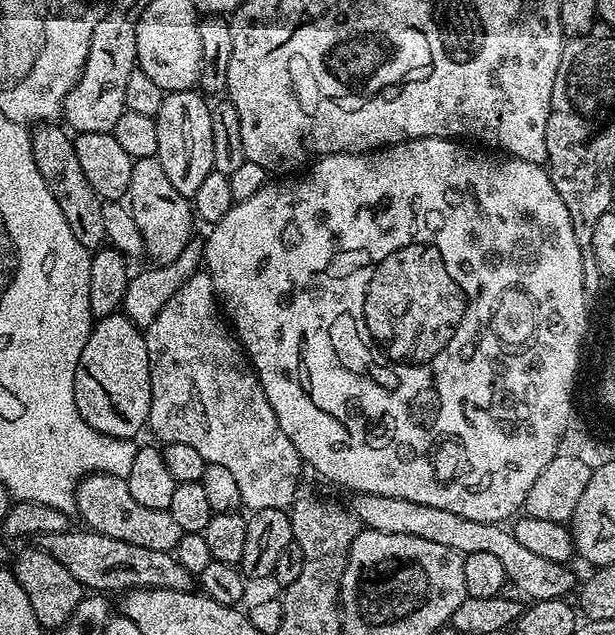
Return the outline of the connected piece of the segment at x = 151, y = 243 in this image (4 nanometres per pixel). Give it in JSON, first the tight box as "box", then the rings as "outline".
{"box":[127,157,196,266],"outline":[[[157,157],[135,160],[127,199],[131,216],[140,228],[145,255],[151,256],[158,266],[180,258],[180,250],[184,250],[192,238],[190,231],[196,225],[196,217],[191,201],[172,185]]]}

